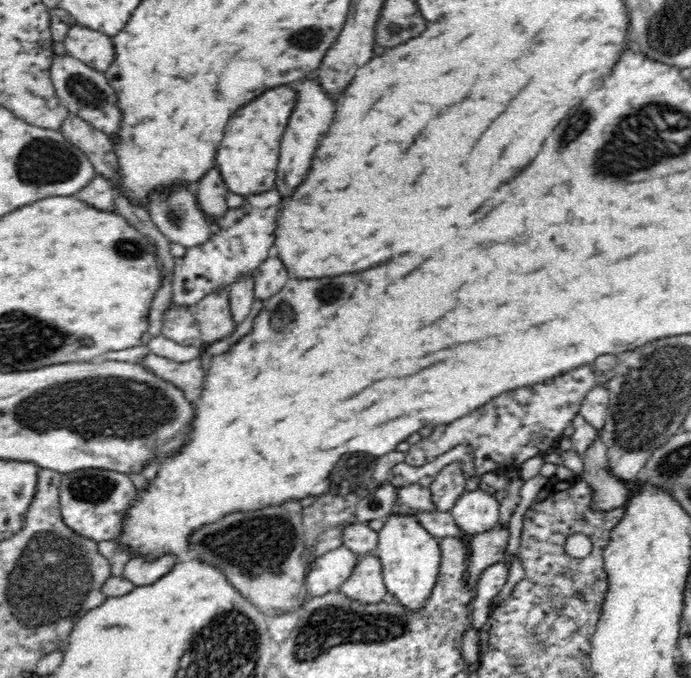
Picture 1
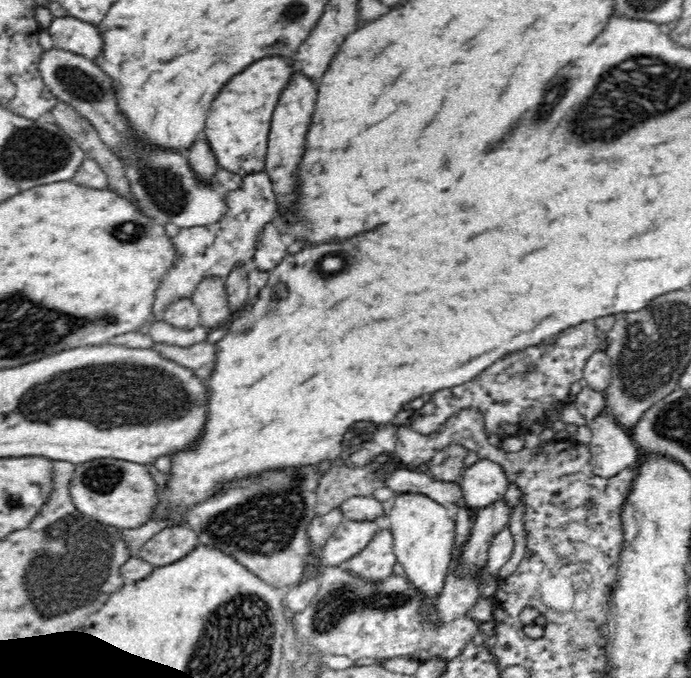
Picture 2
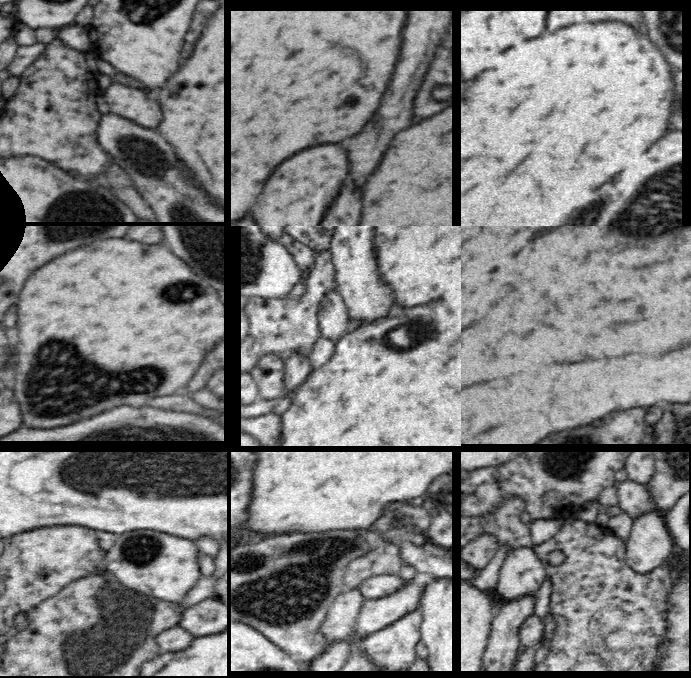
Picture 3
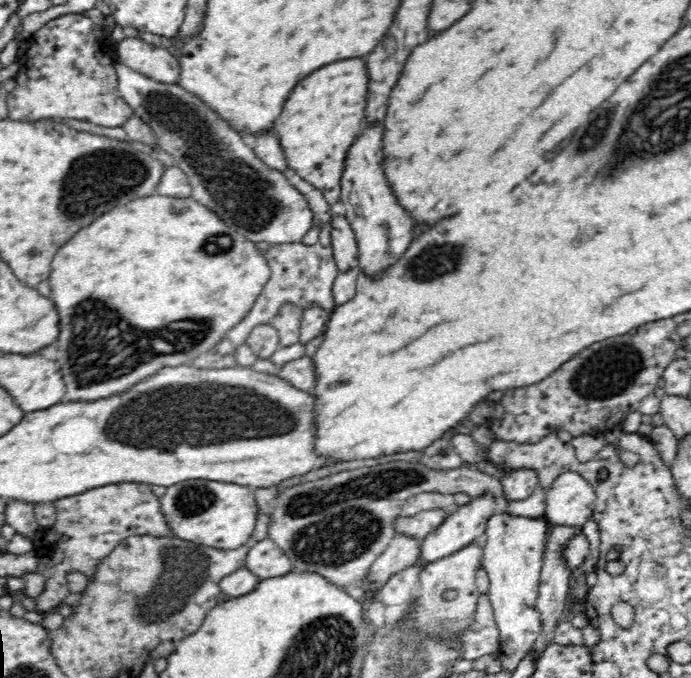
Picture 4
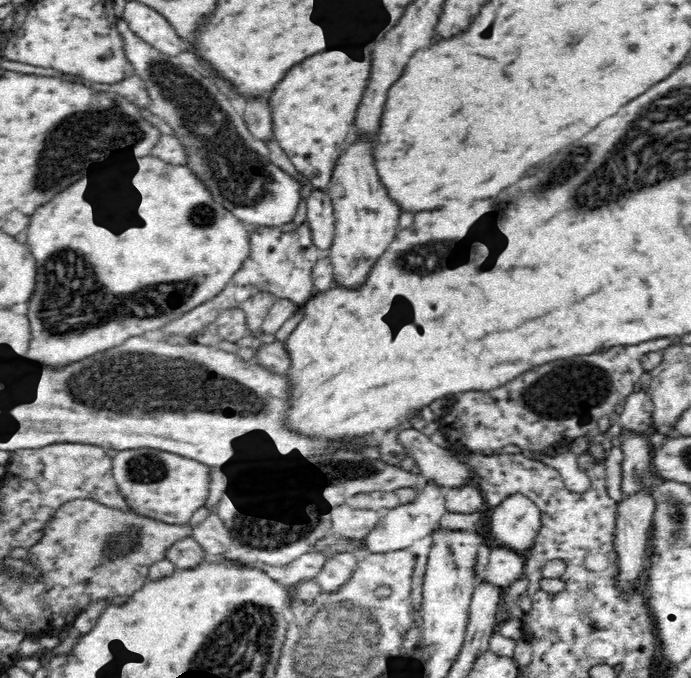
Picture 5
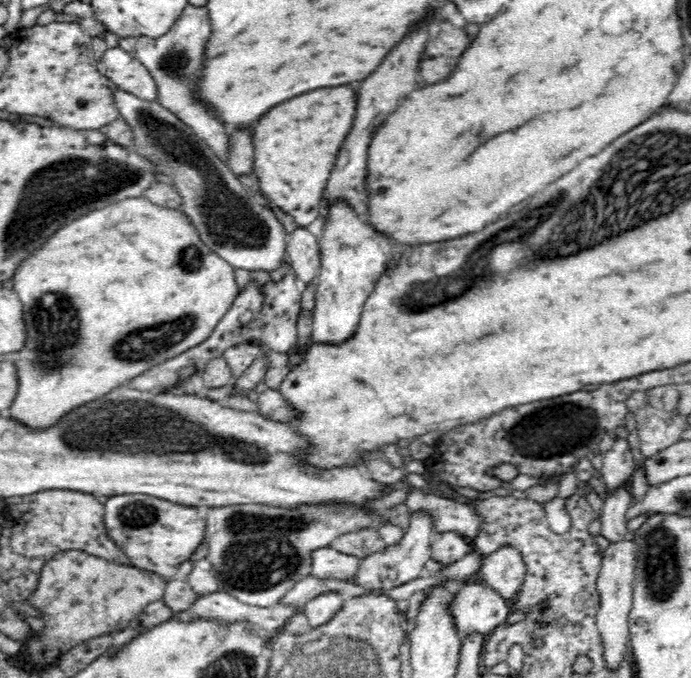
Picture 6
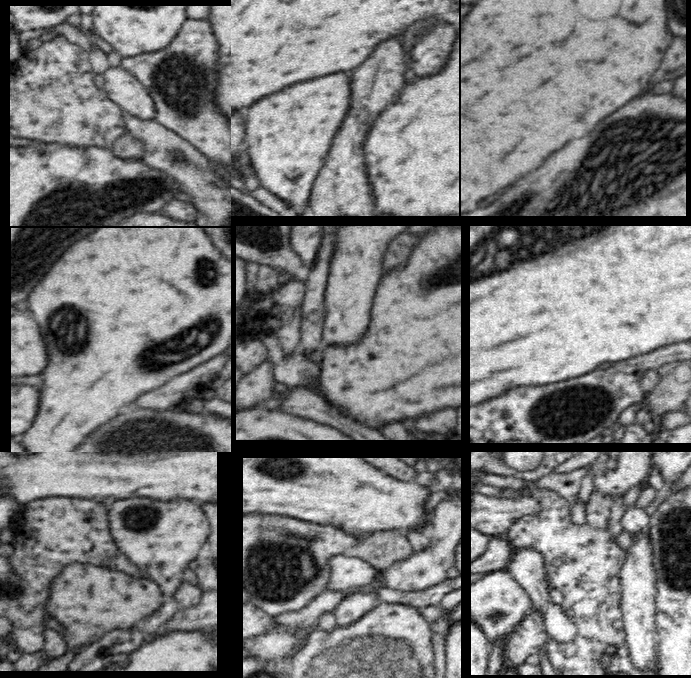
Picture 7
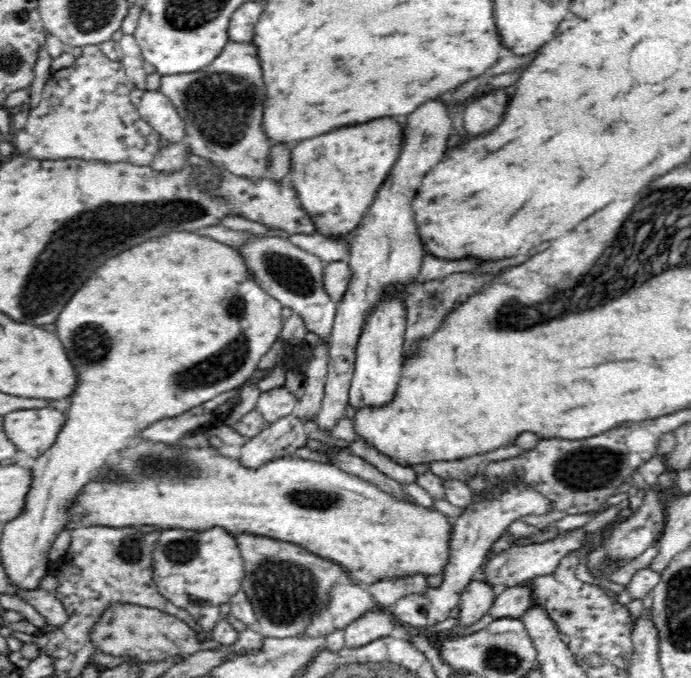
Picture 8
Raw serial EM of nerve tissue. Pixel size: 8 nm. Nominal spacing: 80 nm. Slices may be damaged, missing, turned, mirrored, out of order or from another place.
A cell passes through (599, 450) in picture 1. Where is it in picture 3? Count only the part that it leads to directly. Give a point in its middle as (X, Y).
(649, 545)

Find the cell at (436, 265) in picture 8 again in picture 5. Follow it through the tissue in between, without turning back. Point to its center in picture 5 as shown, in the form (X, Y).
(367, 218)

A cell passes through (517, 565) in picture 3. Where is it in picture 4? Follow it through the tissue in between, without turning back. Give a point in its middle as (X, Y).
(572, 501)

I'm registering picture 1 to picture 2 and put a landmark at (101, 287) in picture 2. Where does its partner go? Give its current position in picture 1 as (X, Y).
(105, 301)

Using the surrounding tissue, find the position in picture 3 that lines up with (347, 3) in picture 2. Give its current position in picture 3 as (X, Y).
(399, 96)

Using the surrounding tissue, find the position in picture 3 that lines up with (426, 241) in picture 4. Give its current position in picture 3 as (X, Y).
(415, 312)

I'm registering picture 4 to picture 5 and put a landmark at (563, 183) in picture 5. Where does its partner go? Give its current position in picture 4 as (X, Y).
(579, 166)

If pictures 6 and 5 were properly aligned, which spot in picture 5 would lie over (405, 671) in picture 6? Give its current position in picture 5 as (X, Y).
(418, 631)

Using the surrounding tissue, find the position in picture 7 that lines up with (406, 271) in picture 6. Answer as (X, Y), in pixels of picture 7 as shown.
(409, 257)

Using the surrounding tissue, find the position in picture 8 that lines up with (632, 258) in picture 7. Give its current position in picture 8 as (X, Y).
(656, 319)

